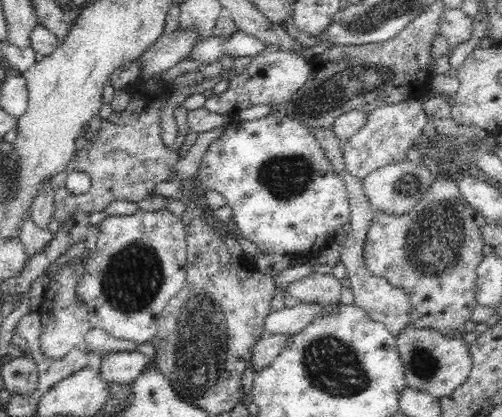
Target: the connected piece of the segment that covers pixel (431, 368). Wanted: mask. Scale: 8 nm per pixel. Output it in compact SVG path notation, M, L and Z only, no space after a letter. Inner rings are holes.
M410 325L395 340L403 362L407 387L443 399L452 395L470 375L473 361L463 338L442 335L434 328L418 329Z

